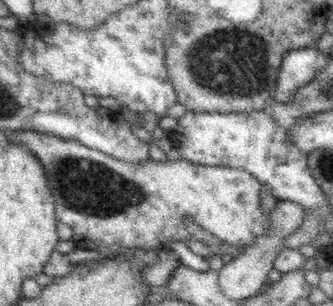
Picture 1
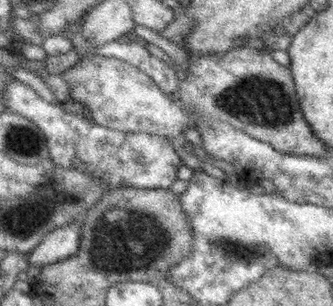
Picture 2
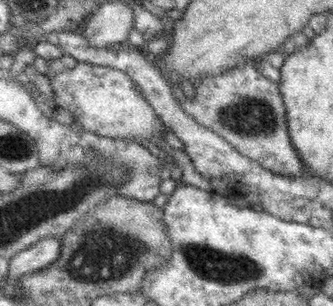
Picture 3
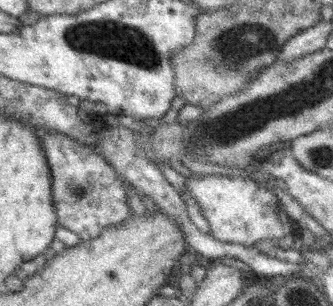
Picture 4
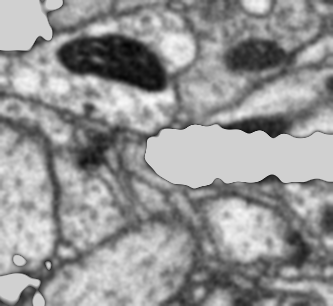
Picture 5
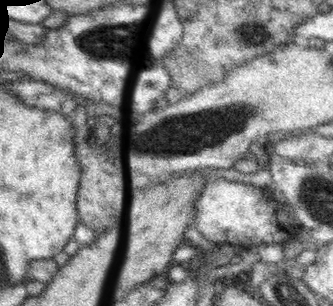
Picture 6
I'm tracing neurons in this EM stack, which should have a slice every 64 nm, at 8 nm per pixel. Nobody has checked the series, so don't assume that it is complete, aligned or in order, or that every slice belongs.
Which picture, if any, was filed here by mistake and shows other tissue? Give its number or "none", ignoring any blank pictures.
none

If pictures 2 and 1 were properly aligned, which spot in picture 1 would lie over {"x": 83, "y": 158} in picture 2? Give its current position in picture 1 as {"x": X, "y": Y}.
{"x": 273, "y": 146}

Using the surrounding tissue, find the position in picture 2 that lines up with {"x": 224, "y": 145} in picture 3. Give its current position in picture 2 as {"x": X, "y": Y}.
{"x": 234, "y": 130}

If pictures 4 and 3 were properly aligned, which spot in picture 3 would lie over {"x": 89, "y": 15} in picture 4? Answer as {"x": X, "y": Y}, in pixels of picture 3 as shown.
{"x": 243, "y": 292}

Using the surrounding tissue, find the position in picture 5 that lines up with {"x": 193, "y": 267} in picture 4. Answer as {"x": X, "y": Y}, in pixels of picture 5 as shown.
{"x": 194, "y": 284}

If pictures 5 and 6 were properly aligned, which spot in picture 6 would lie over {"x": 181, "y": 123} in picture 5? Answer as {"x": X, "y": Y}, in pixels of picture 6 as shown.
{"x": 169, "y": 103}

